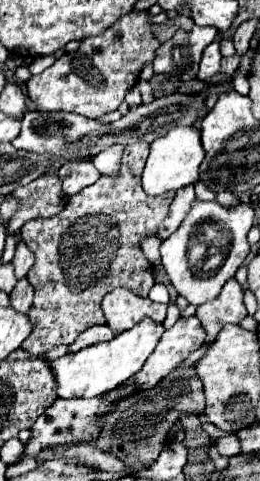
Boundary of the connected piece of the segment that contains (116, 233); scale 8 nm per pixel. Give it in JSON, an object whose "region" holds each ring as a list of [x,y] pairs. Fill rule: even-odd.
{"region":[[[138,141],[138,143],[128,145],[124,149],[122,169],[120,169],[118,179],[100,177],[94,185],[68,197],[64,209],[58,215],[46,217],[46,219],[70,219],[70,229],[60,233],[60,237],[56,233],[50,233],[50,227],[46,227],[48,221],[42,221],[42,219],[28,221],[22,227],[22,241],[28,245],[28,249],[36,257],[32,269],[26,275],[26,279],[34,287],[34,303],[32,303],[32,309],[28,311],[28,319],[32,323],[32,333],[22,343],[22,349],[26,353],[42,355],[56,345],[70,345],[76,341],[76,337],[84,329],[106,323],[104,315],[98,307],[100,307],[102,297],[116,287],[128,287],[130,291],[134,291],[140,297],[148,295],[150,287],[154,285],[154,275],[150,271],[150,267],[152,267],[150,261],[142,255],[140,241],[146,235],[156,235],[158,223],[162,223],[162,219],[166,219],[166,215],[168,215],[168,207],[174,199],[174,193],[156,195],[156,197],[150,197],[144,193],[140,177],[142,177],[146,157],[148,157],[148,143]]]}

